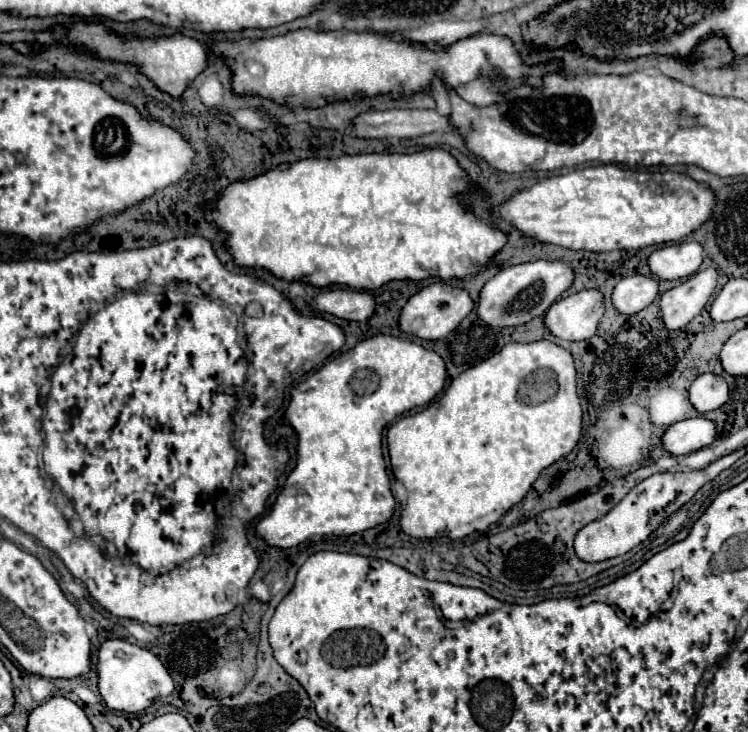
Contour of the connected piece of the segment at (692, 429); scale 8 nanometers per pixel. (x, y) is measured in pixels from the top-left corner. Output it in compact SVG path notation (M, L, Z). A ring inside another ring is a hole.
M696 417L670 425L662 435L662 447L672 455L688 455L710 445L716 439L716 425L710 419Z

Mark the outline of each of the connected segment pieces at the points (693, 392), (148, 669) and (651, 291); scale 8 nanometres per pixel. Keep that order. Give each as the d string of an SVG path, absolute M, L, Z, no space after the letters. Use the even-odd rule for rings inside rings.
M712 373L700 375L690 387L690 403L698 413L708 413L728 401L728 383Z
M108 639L98 649L98 689L104 703L110 709L140 713L148 709L156 699L166 697L174 691L174 681L162 661L148 649L132 645L124 639Z
M632 275L618 281L612 291L612 305L622 315L634 315L658 297L658 283L652 277Z

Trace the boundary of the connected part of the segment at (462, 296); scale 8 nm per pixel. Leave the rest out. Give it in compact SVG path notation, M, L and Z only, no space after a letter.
M432 283L424 289L420 289L416 295L412 295L404 309L400 311L400 321L398 327L404 335L412 335L418 339L426 339L426 341L434 341L440 337L446 337L452 329L456 329L456 325L474 309L472 299L468 297L466 291L456 289L448 283Z

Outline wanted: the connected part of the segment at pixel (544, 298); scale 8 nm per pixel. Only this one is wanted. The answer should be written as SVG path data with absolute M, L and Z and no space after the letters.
M532 261L522 265L512 265L502 269L492 277L480 291L476 315L482 323L490 327L516 327L532 321L546 313L546 309L570 287L574 279L572 269L562 261Z

